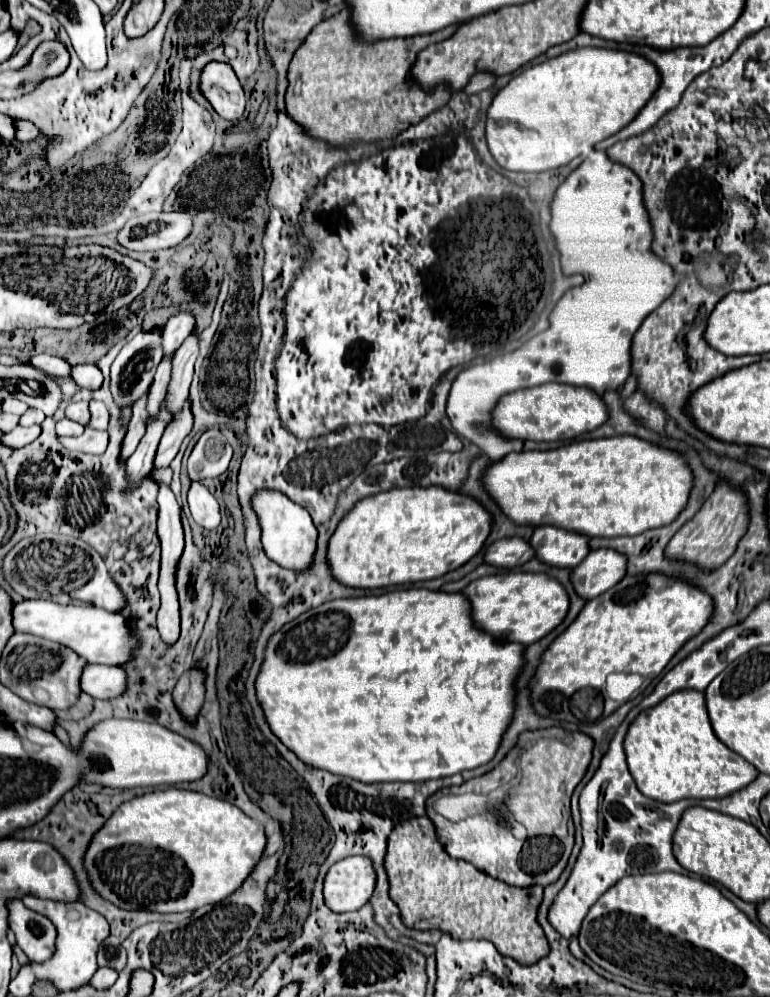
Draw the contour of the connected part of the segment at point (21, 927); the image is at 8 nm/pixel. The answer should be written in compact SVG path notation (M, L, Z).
M21 900L9 904L9 926L17 936L17 946L27 954L29 962L47 962L55 954L57 930L53 922L29 908Z

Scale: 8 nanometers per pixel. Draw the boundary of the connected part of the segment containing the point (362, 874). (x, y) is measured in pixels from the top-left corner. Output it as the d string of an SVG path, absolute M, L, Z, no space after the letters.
M349 856L331 866L325 876L325 904L335 912L351 912L365 906L375 890L377 872L371 858Z

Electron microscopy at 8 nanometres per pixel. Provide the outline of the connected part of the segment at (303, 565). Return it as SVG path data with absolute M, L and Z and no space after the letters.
M271 490L257 492L253 500L253 508L257 510L257 516L261 518L261 542L265 554L277 562L281 568L305 572L313 566L313 558L317 552L317 528L305 508L301 508L295 502L289 502L285 494L277 494Z

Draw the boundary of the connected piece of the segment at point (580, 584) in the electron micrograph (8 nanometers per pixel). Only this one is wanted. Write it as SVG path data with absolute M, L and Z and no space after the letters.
M591 550L587 558L573 568L571 580L577 594L591 600L613 588L627 574L627 558L617 550Z

